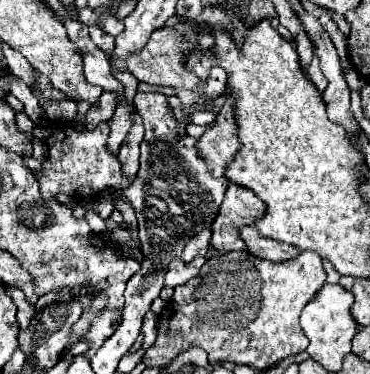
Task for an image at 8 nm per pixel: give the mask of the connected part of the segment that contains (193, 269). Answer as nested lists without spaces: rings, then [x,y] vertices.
[[[173,257],[169,267],[167,267],[167,273],[165,273],[165,285],[167,287],[177,287],[177,285],[187,283],[189,279],[193,279],[199,273],[203,263],[205,263],[205,257],[203,259],[193,259],[191,263],[185,263],[181,257]]]

